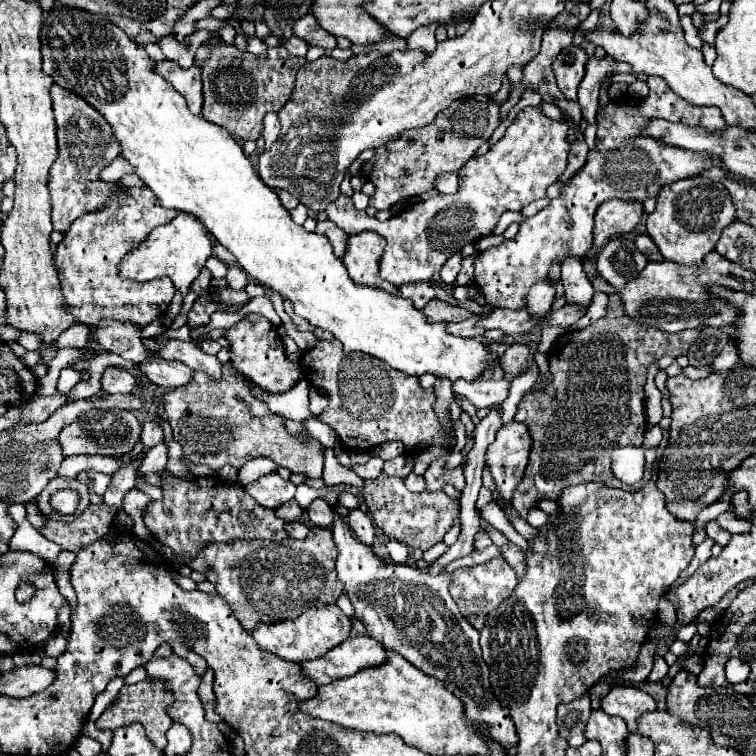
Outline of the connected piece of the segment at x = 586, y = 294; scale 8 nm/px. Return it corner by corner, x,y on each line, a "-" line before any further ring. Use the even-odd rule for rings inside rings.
567,258
561,264
561,280
565,284
565,300
567,304
579,304
583,308
591,306
593,286
583,272
583,264
577,258

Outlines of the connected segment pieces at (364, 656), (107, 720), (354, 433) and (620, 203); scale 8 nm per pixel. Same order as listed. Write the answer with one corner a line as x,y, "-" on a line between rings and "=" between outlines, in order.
351,636
345,642
331,648
325,656
317,660
305,660
301,666
301,674
315,684
331,684
333,680
353,676
355,672
379,666
385,662
385,648
377,640
369,636
=
143,680
143,682
137,682
137,684
131,684
127,688
121,690
121,694
117,696
117,700
97,718
97,728
105,730
105,728
121,728
121,726
127,726
131,722
141,722
145,724
145,732
147,732
147,738
153,740
157,744
157,748
165,748
167,740
165,740
165,732
169,730
171,726
171,716
167,714
167,708
173,704
173,692
165,688
165,680
=
323,340
311,352
301,356
301,366
305,378
315,386
327,392
329,406
319,414
319,420
329,424
341,442
351,450
371,450
383,442
401,442
405,446
405,454
409,454
417,446
447,446
455,440
455,424
449,418
451,430
445,430
433,410
437,396
435,388
423,388
417,376
409,376
405,372
397,372
389,368
389,364
381,360
373,360
373,356
365,356
363,352
345,352
337,340
=
609,200
597,208
595,230
593,230
593,248
599,252
609,238
623,236
633,232
643,218
643,204
633,200

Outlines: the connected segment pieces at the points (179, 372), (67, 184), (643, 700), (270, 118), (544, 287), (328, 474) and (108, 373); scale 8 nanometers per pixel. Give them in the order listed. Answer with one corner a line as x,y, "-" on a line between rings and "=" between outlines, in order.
151,356
145,364
139,364
139,370
161,388
179,388
193,380
193,370
185,368
185,364
177,360
161,360
157,356
=
57,84
51,86
51,98
57,122
59,154
51,166
47,186
53,206
53,228
65,234
73,220
77,220
85,212
105,208
109,196
117,196
117,192
127,192
129,188
125,188
121,182
105,184
99,178
101,168
105,168
105,164
111,164
121,154
121,144
117,144
117,138
113,136
113,128
109,128
109,122
91,104
85,104
81,96
=
615,686
607,696
601,698
601,708
607,714
619,716
627,722
629,732
637,730
637,718
657,708
655,700
635,686
=
269,112
265,116
265,128
263,128
263,138
265,138
265,150
269,150
269,146
277,140
279,136
279,130
281,130
281,124
279,124
279,118
277,114
=
537,282
531,290
529,290
529,302
527,302
527,312
533,318
541,318
551,310
551,302
553,302
553,288
549,282
=
323,448
323,456
325,456
325,466
323,466
325,488
335,488
339,484
347,484
347,486
355,486
359,490
359,494
363,494
365,478
357,476
357,472
353,468
341,466
337,462
337,456
335,456
333,448
=
109,366
101,378
101,388
107,394
131,394
139,388
139,380
123,368

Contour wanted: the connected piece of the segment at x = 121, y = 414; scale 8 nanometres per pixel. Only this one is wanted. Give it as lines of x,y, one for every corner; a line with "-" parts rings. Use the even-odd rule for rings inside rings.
89,410
79,416
73,424
65,426
59,434
59,444
65,456
73,454
103,454
103,456
123,456
133,450
141,436
141,424
131,410

